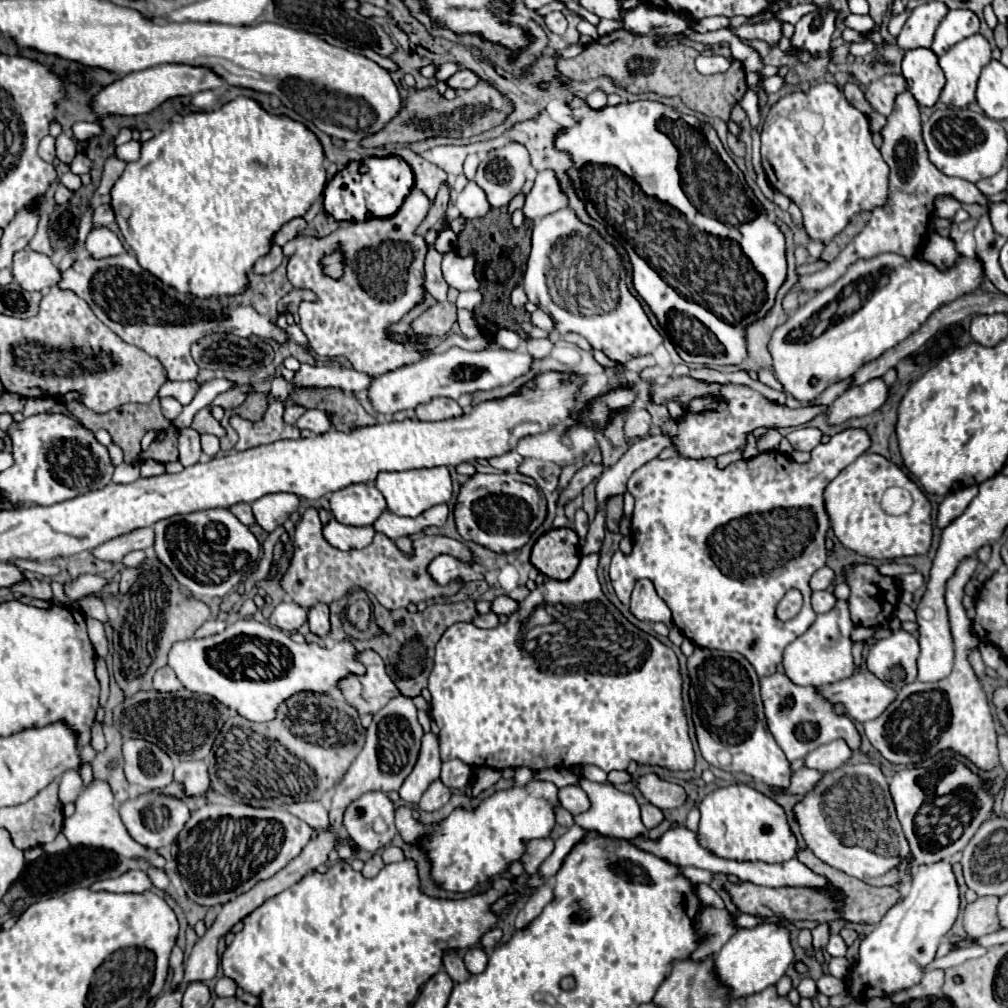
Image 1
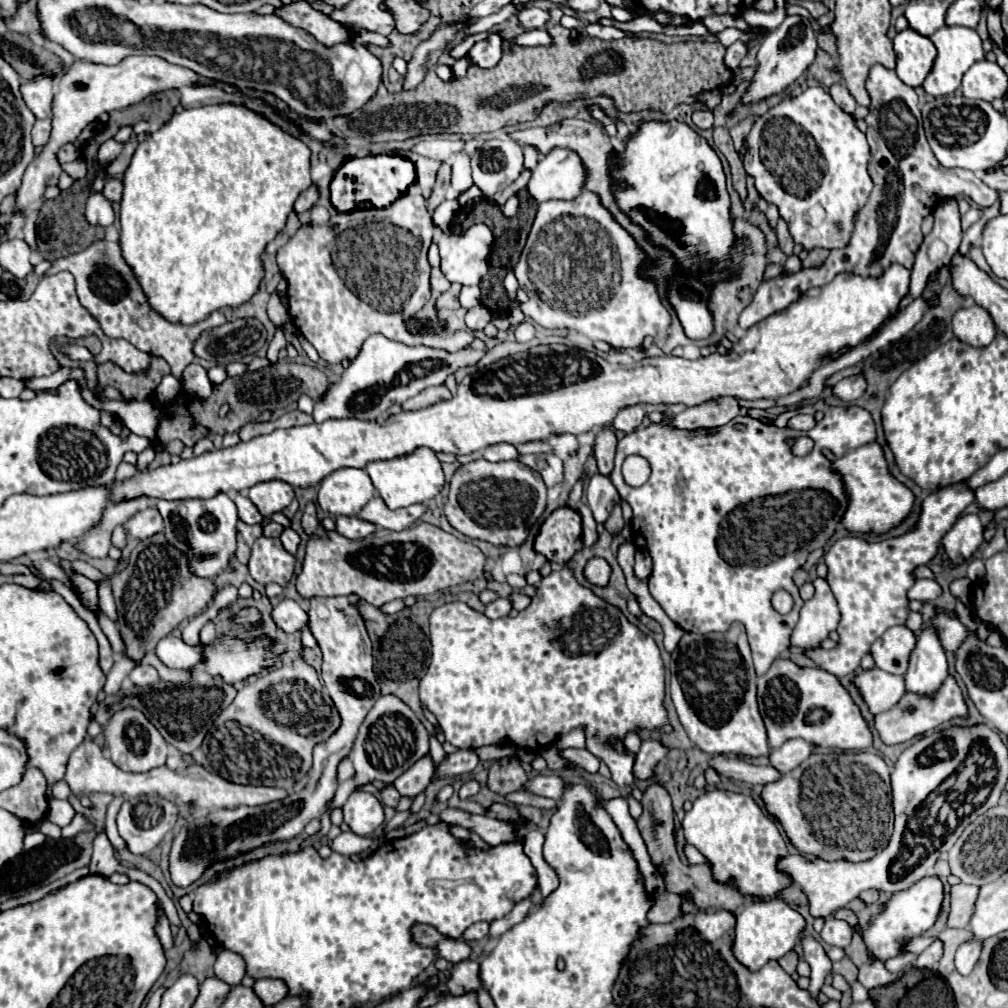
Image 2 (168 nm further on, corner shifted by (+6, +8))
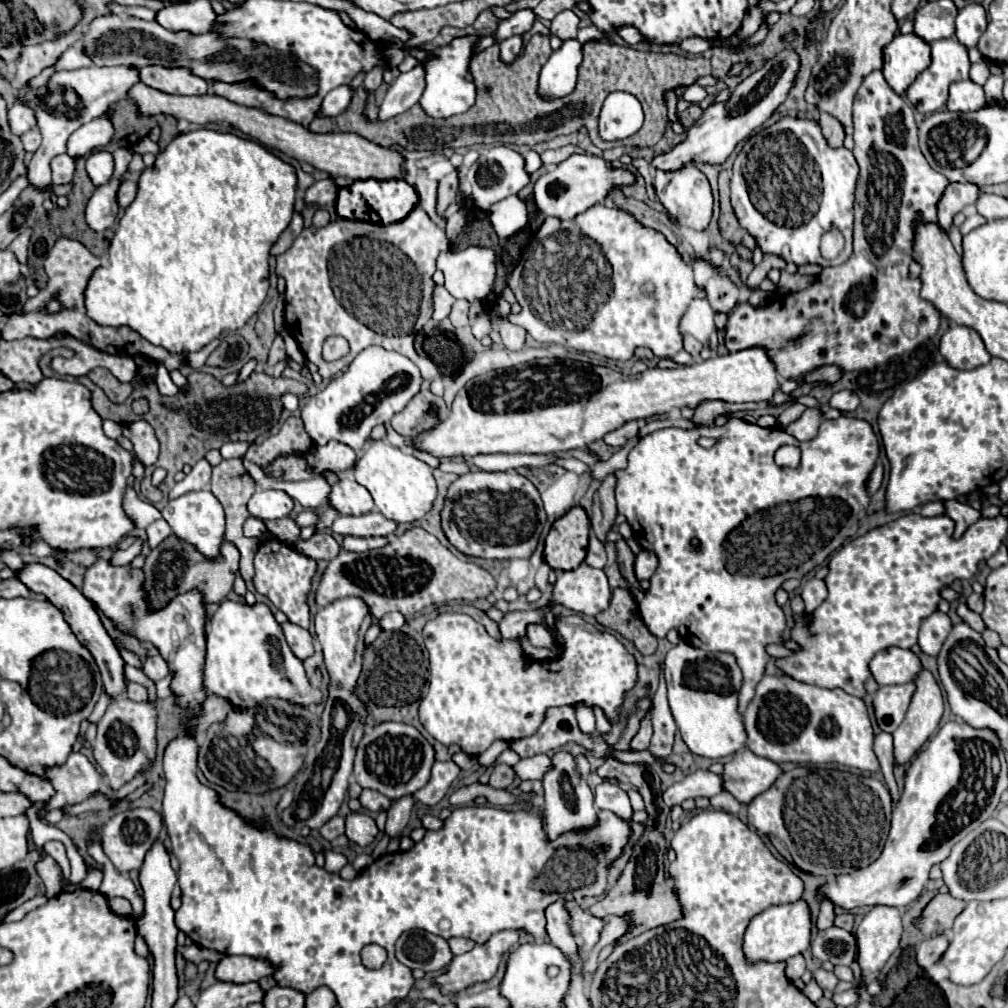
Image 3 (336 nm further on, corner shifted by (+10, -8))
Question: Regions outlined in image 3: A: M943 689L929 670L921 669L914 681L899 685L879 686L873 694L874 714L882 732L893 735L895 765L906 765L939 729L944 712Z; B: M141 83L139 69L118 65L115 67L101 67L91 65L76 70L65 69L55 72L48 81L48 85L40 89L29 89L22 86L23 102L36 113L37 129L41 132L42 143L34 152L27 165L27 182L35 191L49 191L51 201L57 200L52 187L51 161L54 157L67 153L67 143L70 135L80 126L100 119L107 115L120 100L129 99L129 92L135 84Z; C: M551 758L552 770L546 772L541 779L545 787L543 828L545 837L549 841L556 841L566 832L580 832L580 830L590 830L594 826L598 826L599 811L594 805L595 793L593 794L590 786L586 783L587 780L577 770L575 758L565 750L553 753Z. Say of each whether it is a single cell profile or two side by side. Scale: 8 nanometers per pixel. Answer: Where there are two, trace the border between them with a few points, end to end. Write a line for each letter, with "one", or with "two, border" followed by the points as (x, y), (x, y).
A: two, border (914, 681), (914, 689), (904, 717), (893, 734)
B: one
C: one

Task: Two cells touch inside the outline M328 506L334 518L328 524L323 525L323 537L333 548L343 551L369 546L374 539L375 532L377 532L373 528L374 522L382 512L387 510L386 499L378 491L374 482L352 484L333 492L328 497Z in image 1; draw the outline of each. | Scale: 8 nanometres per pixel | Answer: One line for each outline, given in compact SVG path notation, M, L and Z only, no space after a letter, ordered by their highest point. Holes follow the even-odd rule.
M371 483L352 484L328 497L332 516L347 526L371 526L387 510L386 499Z
M332 518L328 524L322 528L323 537L326 542L337 550L348 551L352 549L362 549L369 546L374 539L376 529L371 526L347 526L338 523Z

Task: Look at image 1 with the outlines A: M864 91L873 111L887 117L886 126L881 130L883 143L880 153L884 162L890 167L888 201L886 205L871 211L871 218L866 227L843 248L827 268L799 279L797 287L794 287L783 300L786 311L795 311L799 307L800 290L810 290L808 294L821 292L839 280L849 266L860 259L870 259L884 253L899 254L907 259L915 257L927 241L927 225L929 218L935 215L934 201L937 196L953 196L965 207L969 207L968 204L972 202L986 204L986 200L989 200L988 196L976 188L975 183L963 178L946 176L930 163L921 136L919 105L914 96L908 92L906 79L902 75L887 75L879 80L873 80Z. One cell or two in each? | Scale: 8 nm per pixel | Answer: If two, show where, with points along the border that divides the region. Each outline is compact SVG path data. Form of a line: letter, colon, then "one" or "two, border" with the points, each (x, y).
A: two, border (906, 90), (901, 91), (894, 98), (893, 109), (886, 116)

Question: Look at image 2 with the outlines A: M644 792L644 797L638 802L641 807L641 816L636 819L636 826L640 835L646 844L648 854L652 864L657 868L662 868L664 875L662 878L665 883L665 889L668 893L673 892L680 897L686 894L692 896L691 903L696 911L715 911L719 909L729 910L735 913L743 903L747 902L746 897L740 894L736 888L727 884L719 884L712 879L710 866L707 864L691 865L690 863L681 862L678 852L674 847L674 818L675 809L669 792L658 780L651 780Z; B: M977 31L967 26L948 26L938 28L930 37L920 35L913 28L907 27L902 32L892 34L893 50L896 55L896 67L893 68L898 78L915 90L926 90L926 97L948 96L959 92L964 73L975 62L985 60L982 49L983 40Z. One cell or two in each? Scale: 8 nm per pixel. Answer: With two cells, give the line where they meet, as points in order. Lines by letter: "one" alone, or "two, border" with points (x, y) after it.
A: one
B: two, border (930, 37), (929, 39), (936, 48), (936, 55), (920, 84), (920, 88)

